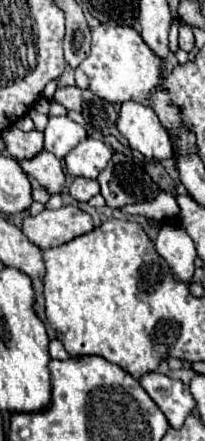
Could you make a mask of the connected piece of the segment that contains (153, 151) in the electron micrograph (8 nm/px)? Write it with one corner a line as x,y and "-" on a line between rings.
121,104
117,128
127,138
129,146
149,160
163,162
173,156
171,140
157,114
141,104

